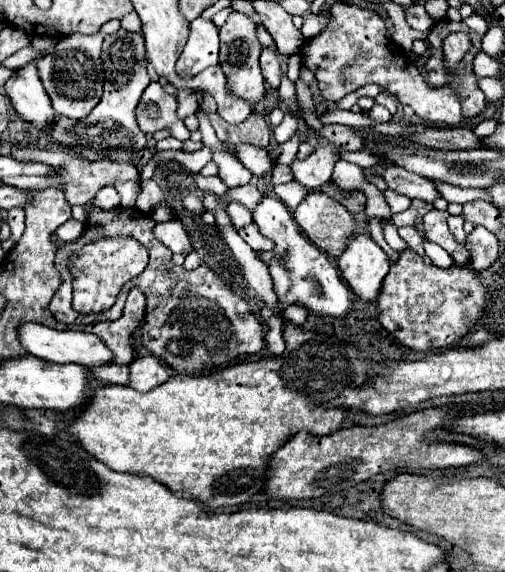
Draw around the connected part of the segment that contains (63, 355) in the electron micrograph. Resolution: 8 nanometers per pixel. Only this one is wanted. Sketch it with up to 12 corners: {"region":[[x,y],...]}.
{"region":[[41,323],[19,327],[23,349],[51,363],[105,365],[111,351],[91,333]]}

